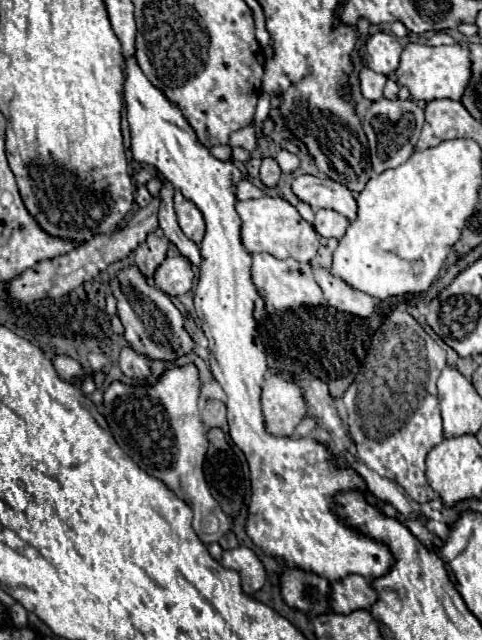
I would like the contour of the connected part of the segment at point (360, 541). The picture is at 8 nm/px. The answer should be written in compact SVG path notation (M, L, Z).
M134 56L126 58L124 76L124 102L136 162L154 166L172 186L178 186L180 192L200 208L206 220L206 236L200 244L204 266L200 266L194 306L210 342L210 370L226 392L230 438L244 452L250 466L252 500L246 524L248 536L266 554L282 558L288 566L312 570L330 582L338 582L350 574L370 580L382 578L394 566L392 550L384 542L348 526L338 512L336 496L358 490L368 504L378 506L384 516L400 520L428 550L434 550L436 536L428 530L424 516L400 514L390 502L374 496L364 478L348 466L340 468L334 454L320 440L312 436L294 440L290 436L274 436L266 432L260 386L268 366L264 352L254 344L256 290L252 290L250 280L252 260L240 242L240 218L234 210L234 190L242 174L232 162L214 158L212 152L198 142L194 128L182 116L180 108L144 76Z

